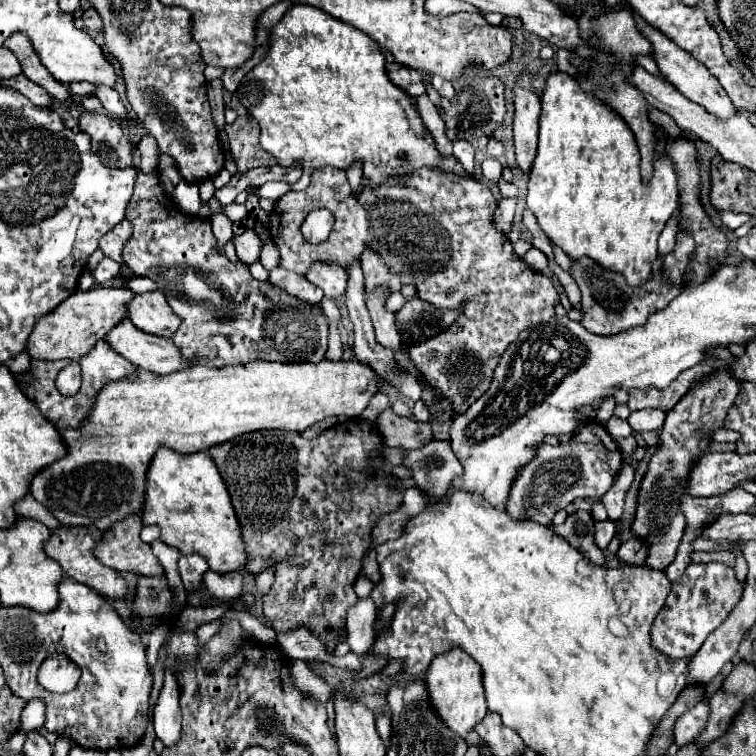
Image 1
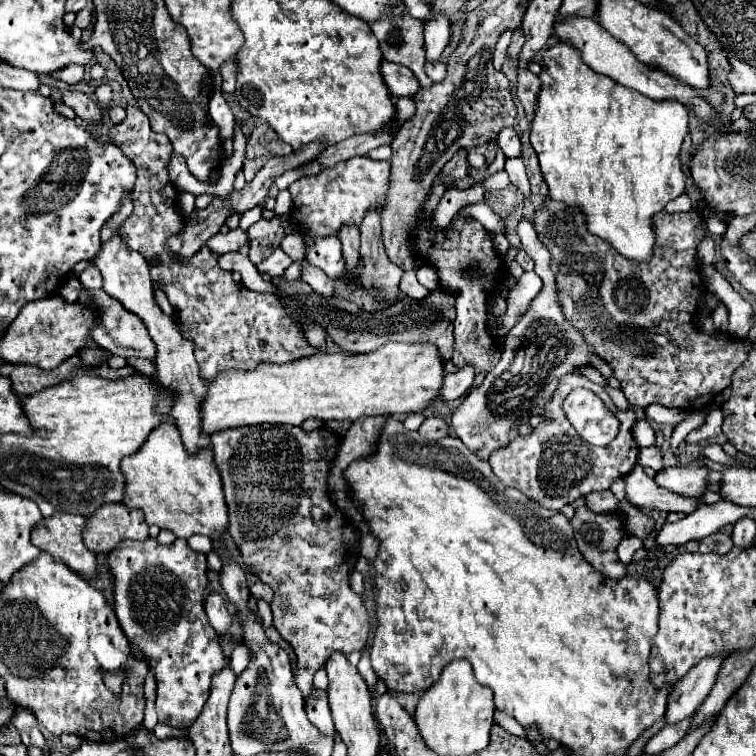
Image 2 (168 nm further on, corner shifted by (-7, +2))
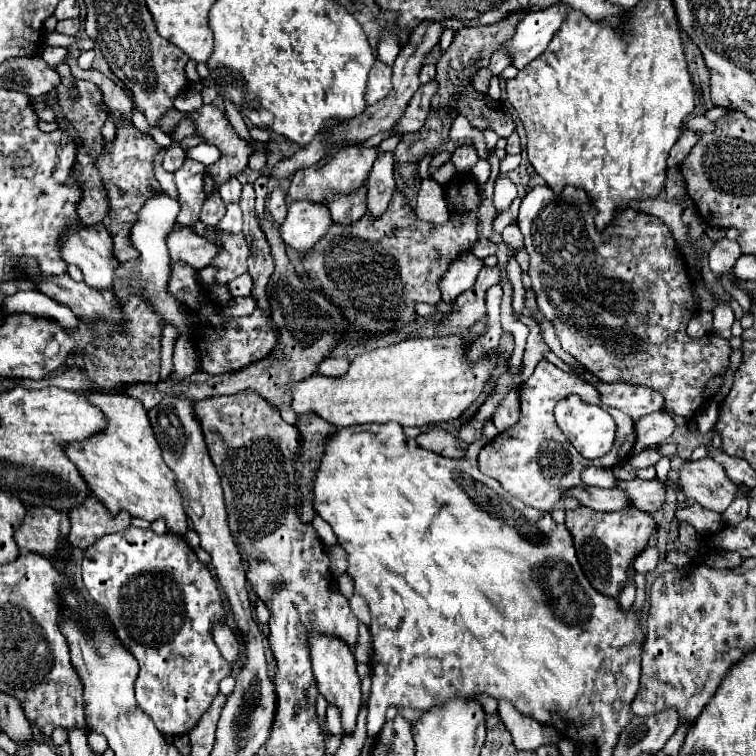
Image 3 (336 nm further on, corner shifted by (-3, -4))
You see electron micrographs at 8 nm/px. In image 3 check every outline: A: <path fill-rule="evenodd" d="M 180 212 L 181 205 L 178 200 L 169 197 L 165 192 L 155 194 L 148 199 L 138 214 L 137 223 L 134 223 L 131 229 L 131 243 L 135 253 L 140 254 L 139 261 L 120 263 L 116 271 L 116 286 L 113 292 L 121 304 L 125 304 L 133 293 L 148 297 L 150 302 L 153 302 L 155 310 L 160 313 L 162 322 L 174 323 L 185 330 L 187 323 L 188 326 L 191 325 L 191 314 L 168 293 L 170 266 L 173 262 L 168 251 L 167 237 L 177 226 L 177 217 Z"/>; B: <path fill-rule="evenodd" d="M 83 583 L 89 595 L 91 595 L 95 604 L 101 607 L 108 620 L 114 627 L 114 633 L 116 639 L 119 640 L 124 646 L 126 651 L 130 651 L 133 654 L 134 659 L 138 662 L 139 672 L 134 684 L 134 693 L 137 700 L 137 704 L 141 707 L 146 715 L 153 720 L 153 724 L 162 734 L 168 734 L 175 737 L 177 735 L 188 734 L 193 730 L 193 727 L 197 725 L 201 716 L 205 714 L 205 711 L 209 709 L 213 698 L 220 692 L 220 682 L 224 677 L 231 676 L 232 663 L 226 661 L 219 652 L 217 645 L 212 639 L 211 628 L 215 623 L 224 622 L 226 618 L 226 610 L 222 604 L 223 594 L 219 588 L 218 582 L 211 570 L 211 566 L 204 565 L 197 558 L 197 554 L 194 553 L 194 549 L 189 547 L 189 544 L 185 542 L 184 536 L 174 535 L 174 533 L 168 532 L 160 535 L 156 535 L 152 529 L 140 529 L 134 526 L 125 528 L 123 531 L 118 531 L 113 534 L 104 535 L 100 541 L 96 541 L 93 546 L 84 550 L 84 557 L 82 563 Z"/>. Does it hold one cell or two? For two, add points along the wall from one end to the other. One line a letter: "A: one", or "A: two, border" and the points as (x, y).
A: one
B: one

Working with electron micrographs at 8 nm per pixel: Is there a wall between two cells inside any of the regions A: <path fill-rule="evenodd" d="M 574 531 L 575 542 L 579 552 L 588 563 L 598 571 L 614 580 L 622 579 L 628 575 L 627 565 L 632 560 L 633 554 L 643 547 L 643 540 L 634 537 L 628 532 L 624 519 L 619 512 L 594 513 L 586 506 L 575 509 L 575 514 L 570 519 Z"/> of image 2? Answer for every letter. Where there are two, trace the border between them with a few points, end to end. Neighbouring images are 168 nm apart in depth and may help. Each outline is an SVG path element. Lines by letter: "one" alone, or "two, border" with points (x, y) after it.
A: two, border (631, 535), (623, 538), (616, 547), (618, 558), (626, 565)

